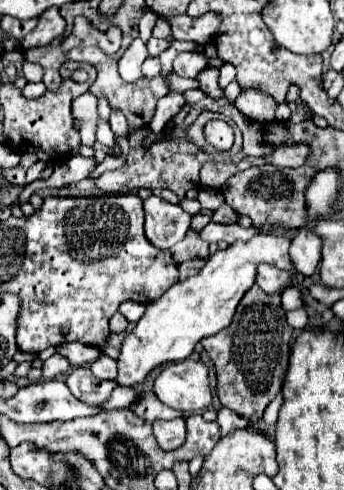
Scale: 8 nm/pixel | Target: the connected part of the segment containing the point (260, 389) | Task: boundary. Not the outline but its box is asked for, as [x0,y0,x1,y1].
[202,286,294,426]

